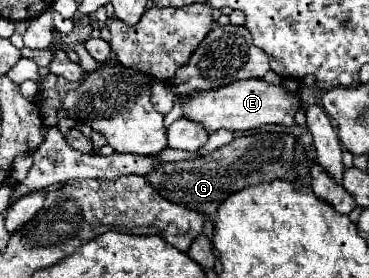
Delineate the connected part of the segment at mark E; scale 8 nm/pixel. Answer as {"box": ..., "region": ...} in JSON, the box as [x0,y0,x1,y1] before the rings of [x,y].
{"box":[181,79,301,133],"region":[[[263,79],[233,81],[225,87],[209,89],[209,91],[195,89],[181,99],[183,117],[197,121],[209,133],[213,133],[217,129],[247,131],[247,129],[255,129],[255,127],[261,127],[261,125],[267,125],[267,123],[279,123],[279,125],[291,127],[291,125],[295,125],[293,115],[295,115],[295,109],[299,105],[301,105],[299,95],[291,95],[281,85],[271,85]]]}

